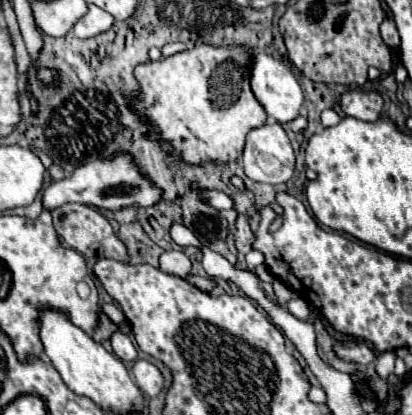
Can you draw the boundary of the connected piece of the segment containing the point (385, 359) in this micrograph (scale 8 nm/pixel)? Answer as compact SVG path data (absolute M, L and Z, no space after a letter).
M385 351L377 357L377 373L381 377L387 377L393 371L393 363L395 363L395 351Z

